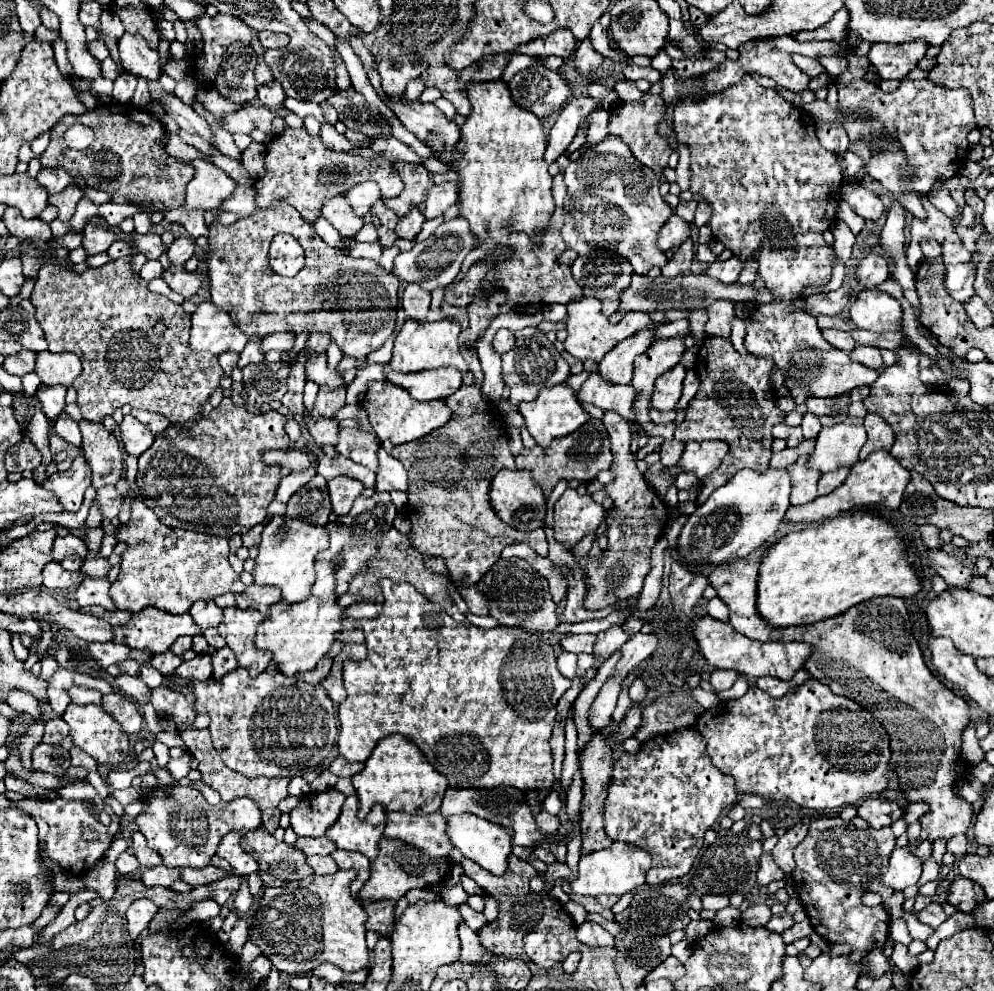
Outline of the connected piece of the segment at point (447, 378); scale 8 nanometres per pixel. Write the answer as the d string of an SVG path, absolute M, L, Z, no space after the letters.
M384 365L384 375L388 383L406 389L416 401L446 399L462 385L460 371L452 367L440 367L424 373L396 373L390 365Z

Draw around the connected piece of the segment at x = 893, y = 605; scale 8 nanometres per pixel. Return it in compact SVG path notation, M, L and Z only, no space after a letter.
M756 549L744 559L736 559L726 563L724 567L696 567L696 571L704 573L710 579L710 585L716 587L718 597L730 607L730 625L744 633L750 639L770 643L770 641L804 641L816 647L812 657L806 663L806 669L812 677L828 685L836 695L848 697L852 701L864 703L864 707L882 723L882 727L890 735L890 749L892 757L888 763L888 783L898 789L908 803L928 803L930 811L922 815L918 821L922 831L930 843L936 839L948 841L958 833L966 833L972 817L972 803L964 801L958 793L958 783L964 781L966 773L970 771L968 763L962 761L962 733L970 725L970 709L968 703L946 689L926 667L922 659L922 651L912 635L912 623L900 597L876 597L868 599L860 605L850 607L846 613L836 615L832 619L824 619L812 625L802 627L788 627L788 629L772 629L764 625L760 617L756 617L757 578L760 566L760 557L764 557L767 550Z

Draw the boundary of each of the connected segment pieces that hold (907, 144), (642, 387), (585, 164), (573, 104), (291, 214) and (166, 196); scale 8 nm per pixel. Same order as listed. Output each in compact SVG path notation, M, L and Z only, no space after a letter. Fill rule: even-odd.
M850 53L846 59L848 69L836 79L840 105L844 111L850 107L864 111L868 119L878 121L886 133L890 133L890 141L896 137L904 155L910 157L911 167L916 169L912 179L902 182L916 191L927 193L935 182L943 183L957 174L966 161L966 135L976 127L968 91L944 89L930 81L902 81L894 93L884 93L878 85L862 79L870 69L868 57L856 57Z
M680 337L668 339L668 341L658 341L654 343L646 353L638 355L634 361L634 379L632 387L638 391L636 405L634 405L634 415L636 415L636 425L646 437L662 437L662 439L672 439L674 435L674 423L670 425L656 425L650 419L650 395L652 395L652 385L656 377L672 369L680 361L680 353L684 351L684 341Z
M606 137L590 147L580 163L570 163L564 171L568 195L564 201L562 237L568 249L580 255L594 251L614 251L626 257L634 273L648 273L650 267L664 267L666 255L656 249L656 233L668 221L672 209L658 193L658 179L650 167L638 165L628 145L616 137Z
M574 97L560 109L560 115L550 131L548 147L546 147L546 155L544 155L544 159L548 163L556 161L556 157L568 149L568 145L572 143L572 139L578 131L580 121L584 117L588 117L596 109L596 105L600 105L599 101L594 101L592 97Z
M276 201L268 209L260 209L228 227L217 224L215 217L210 225L208 253L202 255L200 261L208 267L212 305L228 311L232 323L248 337L264 339L278 331L288 331L292 335L324 333L330 341L338 343L344 357L364 359L368 353L380 349L394 331L398 277L384 267L354 275L338 271L338 263L356 263L356 259L342 249L328 247L312 225L286 201ZM284 231L302 245L306 255L306 265L294 277L280 277L268 267L268 245L276 233ZM342 297L348 297L348 307L342 305ZM320 303L326 305L324 311L306 311L306 305Z
M98 105L80 115L64 115L50 129L50 143L40 155L44 169L64 167L72 177L82 177L86 185L98 191L108 191L112 195L124 195L140 211L168 211L184 205L184 193L188 181L194 177L194 167L190 163L178 161L166 151L166 127L154 119L146 109L128 105ZM72 123L82 123L94 129L96 141L90 149L72 151L64 143L64 131Z

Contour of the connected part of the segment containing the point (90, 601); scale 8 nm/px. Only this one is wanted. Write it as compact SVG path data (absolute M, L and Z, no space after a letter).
M84 577L80 587L76 589L76 601L80 607L92 607L92 605L102 605L108 611L114 611L114 601L108 595L110 583L106 579L90 579Z

